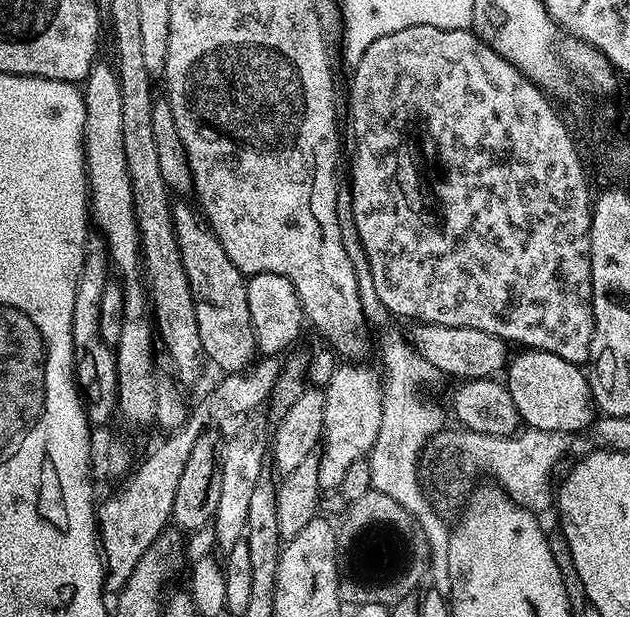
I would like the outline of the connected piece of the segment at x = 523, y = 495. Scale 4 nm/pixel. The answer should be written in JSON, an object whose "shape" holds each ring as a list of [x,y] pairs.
{"shape":[[[445,428],[438,431],[424,446],[423,461],[429,462],[432,468],[439,467],[440,462],[446,455],[458,456],[463,460],[465,469],[471,476],[478,475],[479,470],[484,474],[489,474],[491,480],[497,487],[504,491],[517,506],[524,510],[539,512],[549,509],[554,502],[554,482],[552,486],[552,473],[556,470],[556,465],[563,460],[567,454],[575,455],[579,448],[579,437],[576,434],[559,434],[549,432],[549,430],[533,430],[531,428],[520,428],[515,434],[510,435],[483,435],[482,432],[474,432],[463,428]]]}

